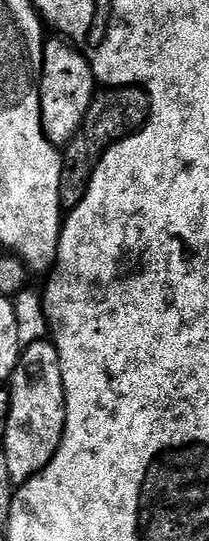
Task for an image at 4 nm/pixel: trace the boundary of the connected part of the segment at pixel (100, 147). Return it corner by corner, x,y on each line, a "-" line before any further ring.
117,85
112,89
101,88
92,96
90,111
86,111
86,119
82,127
74,135
62,153
62,179
60,180
60,207
70,211
86,199
86,191
90,187
92,171
100,162
104,152
111,145
117,145
125,137
132,136
148,123
148,116
152,113
152,100
145,89
139,85

